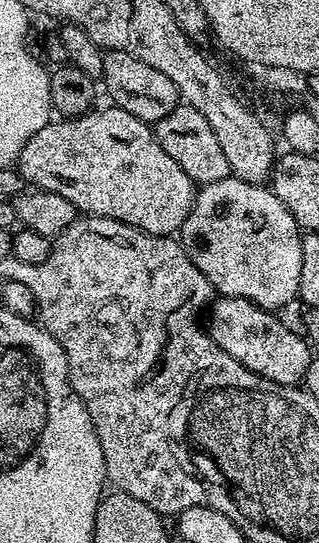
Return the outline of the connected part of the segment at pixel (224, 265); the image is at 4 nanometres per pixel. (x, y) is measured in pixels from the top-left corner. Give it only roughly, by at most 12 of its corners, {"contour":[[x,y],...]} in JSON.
{"contour":[[270,187],[196,191],[181,243],[219,296],[296,299],[303,236]]}

